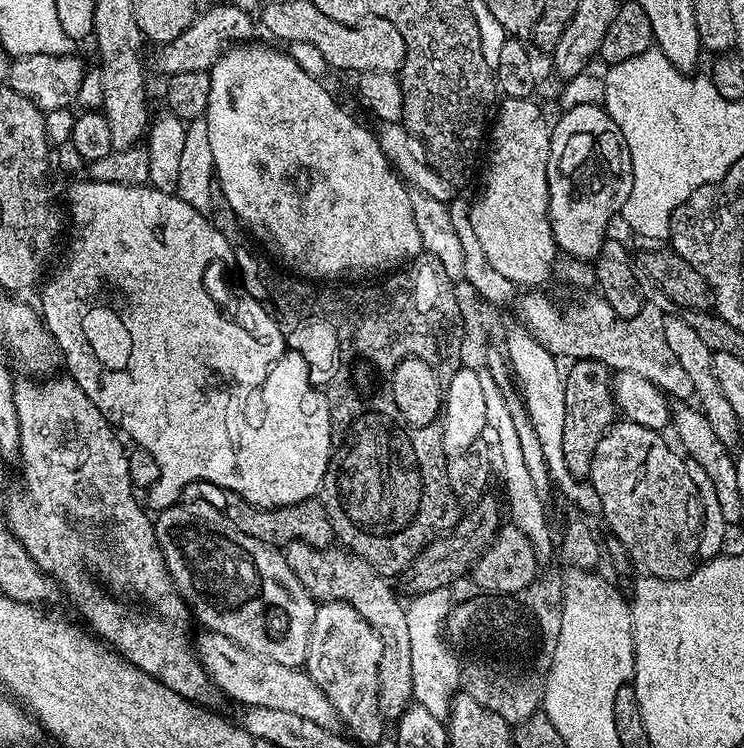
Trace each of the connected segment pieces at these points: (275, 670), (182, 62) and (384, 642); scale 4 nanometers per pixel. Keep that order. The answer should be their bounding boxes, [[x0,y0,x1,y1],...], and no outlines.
[[194,631,338,729],[156,4,253,77],[283,540,412,718]]

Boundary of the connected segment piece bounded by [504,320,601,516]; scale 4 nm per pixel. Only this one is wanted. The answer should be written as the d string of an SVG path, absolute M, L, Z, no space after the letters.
M510 320L506 326L504 336L506 346L504 352L508 363L512 367L513 375L517 380L517 387L527 406L530 414L530 422L537 431L538 442L542 443L542 454L546 458L548 472L551 474L555 487L575 505L581 513L588 516L601 513L601 499L598 492L594 490L590 482L578 479L571 474L564 458L562 447L564 435L564 418L566 412L566 400L564 400L565 384L564 372L559 368L557 357L549 354L545 347L542 347L537 339L526 330L523 324L517 320Z

